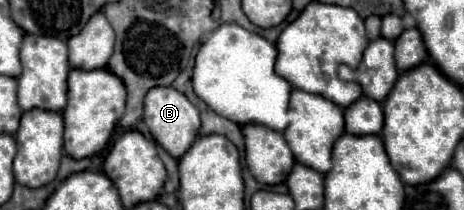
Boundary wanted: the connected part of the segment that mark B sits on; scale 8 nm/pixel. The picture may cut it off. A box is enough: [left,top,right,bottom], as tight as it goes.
[143,86,199,160]

